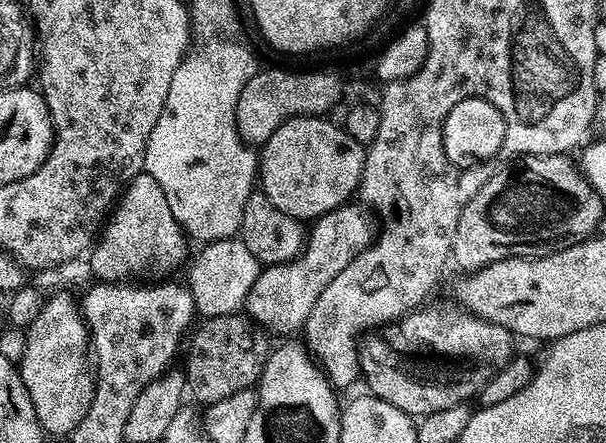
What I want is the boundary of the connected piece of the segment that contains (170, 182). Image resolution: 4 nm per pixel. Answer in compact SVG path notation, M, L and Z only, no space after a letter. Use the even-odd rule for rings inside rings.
M210 37L198 48L187 50L176 73L172 73L172 85L168 85L168 97L164 109L146 142L144 171L156 179L168 197L172 215L191 240L213 241L237 236L242 229L246 203L256 191L259 152L242 139L237 129L236 101L260 70L260 63L242 44L242 41Z

